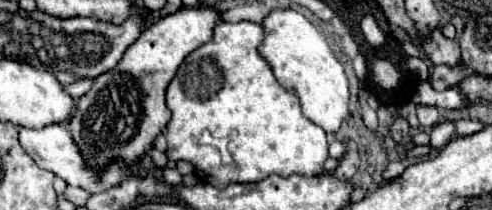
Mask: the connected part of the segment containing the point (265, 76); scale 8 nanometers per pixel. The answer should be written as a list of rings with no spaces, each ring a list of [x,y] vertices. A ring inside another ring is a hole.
[[[219,22],[219,24],[213,28],[213,40],[207,42],[207,44],[203,44],[203,46],[197,48],[195,52],[191,52],[191,54],[183,60],[183,64],[179,66],[179,70],[177,70],[175,78],[171,80],[171,84],[167,86],[167,108],[169,108],[171,114],[173,114],[173,116],[171,116],[171,122],[169,122],[167,128],[165,128],[167,156],[169,156],[169,160],[175,160],[175,162],[179,162],[179,160],[191,162],[191,164],[195,166],[195,174],[197,174],[203,182],[213,184],[215,188],[225,188],[225,186],[229,186],[231,182],[243,182],[243,184],[245,184],[245,182],[259,182],[259,180],[263,180],[263,178],[267,178],[267,176],[271,176],[271,174],[277,174],[277,176],[291,176],[291,174],[317,176],[317,174],[323,172],[323,162],[325,162],[327,156],[329,156],[329,154],[327,154],[327,136],[325,136],[325,130],[319,128],[317,124],[313,124],[309,118],[303,116],[301,104],[299,104],[297,96],[289,94],[289,92],[277,82],[277,78],[273,76],[269,64],[267,64],[265,58],[257,52],[257,46],[261,44],[261,38],[263,38],[263,30],[261,30],[261,26],[255,24],[255,22],[237,22],[237,24]],[[219,125],[223,125],[221,127],[221,133],[224,132],[224,130],[235,130],[235,132],[237,132],[237,144],[241,144],[241,154],[237,154],[237,158],[235,158],[235,164],[237,164],[237,166],[223,166],[223,164],[219,166],[219,150],[211,146],[213,145],[212,140],[216,137],[216,126]]]

